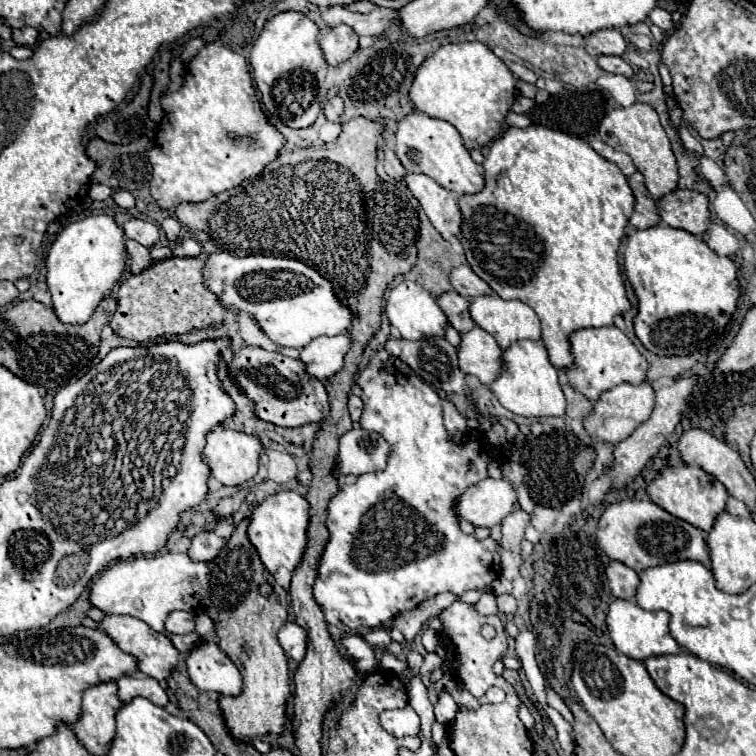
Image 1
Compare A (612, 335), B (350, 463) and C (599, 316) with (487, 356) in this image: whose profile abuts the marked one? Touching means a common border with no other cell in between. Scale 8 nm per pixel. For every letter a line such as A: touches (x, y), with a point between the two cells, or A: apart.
A: apart
B: apart
C: apart

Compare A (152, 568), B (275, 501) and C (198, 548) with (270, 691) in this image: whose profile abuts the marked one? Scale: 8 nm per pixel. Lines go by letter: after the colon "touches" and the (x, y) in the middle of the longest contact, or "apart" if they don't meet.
A: touches (208, 585)
B: touches (255, 549)
C: touches (219, 552)

